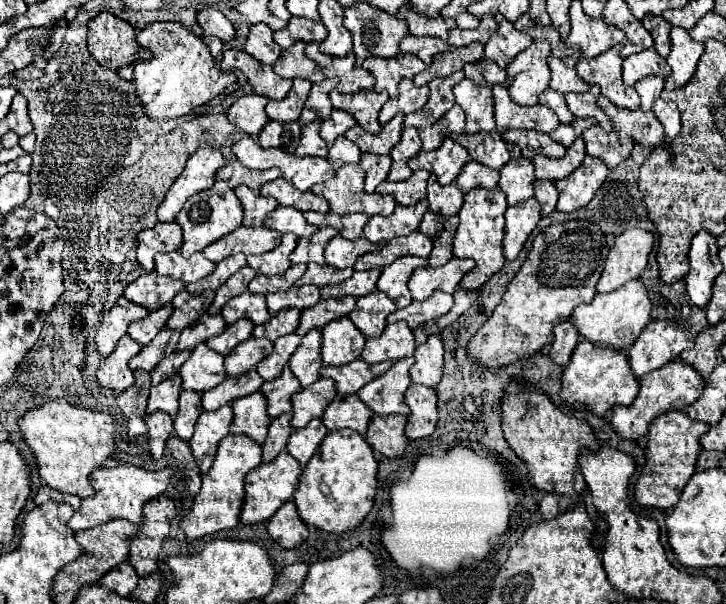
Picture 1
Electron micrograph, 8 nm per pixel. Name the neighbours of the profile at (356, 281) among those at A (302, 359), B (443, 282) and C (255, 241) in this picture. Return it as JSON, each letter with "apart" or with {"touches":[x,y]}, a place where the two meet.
{"A":"apart","B":"apart","C":"apart"}

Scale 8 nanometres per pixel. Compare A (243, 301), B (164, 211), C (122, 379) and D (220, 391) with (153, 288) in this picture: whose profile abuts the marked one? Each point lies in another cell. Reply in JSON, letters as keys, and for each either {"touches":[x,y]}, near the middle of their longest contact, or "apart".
{"A":"apart","B":"apart","C":"apart","D":"apart"}

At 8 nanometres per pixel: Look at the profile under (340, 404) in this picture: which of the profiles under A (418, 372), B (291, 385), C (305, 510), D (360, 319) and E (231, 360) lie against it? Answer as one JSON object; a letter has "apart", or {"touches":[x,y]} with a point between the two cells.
{"A":"apart","B":"apart","C":{"touches":[348,428]},"D":"apart","E":"apart"}

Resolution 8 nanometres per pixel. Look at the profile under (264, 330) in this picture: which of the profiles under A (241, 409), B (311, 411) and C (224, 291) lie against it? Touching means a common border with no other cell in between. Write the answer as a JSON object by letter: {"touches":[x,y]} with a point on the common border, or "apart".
{"A":"apart","B":"apart","C":"apart"}

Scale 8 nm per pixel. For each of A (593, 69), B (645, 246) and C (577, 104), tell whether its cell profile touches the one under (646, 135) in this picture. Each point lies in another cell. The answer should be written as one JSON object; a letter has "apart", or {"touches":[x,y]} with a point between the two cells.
{"A":{"touches":[616,104]},"B":"apart","C":{"touches":[604,112]}}

